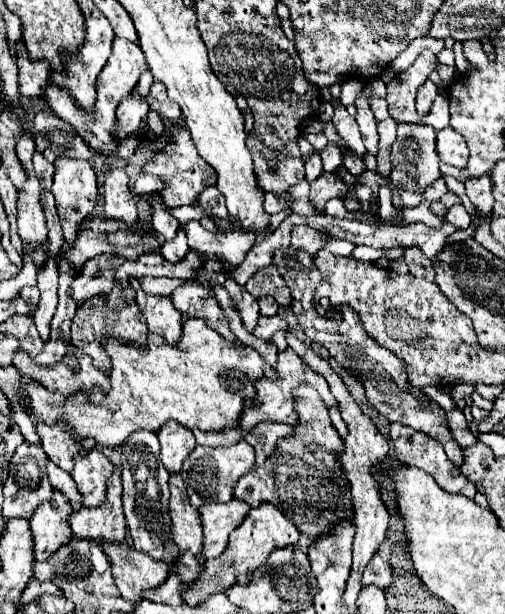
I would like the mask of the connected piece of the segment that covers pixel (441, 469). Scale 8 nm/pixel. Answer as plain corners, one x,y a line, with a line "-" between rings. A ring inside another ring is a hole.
391,423
391,441
399,461
421,467
437,483
451,483
451,493
469,499
475,497
475,485
447,459
443,445
437,439
423,435
421,431
411,431
411,427
403,427
401,423

